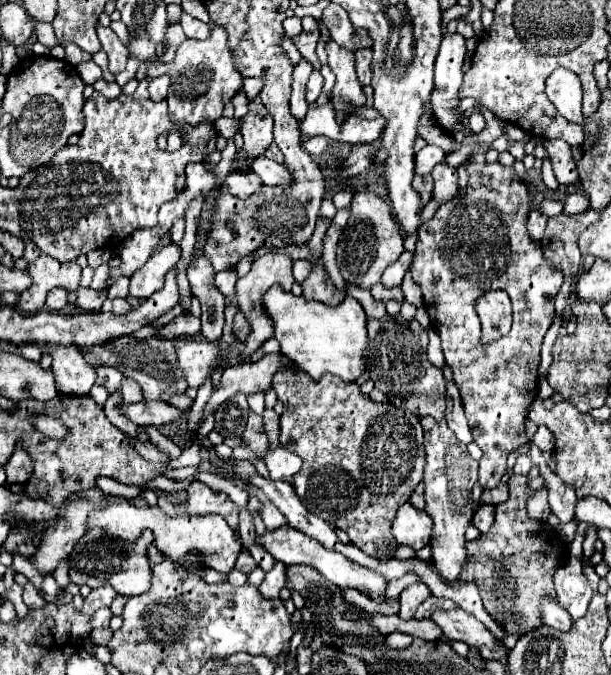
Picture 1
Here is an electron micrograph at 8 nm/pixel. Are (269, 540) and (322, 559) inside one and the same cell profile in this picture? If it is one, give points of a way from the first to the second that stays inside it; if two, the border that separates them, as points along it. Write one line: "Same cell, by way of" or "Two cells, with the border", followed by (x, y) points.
Same cell, by way of (268, 543)

